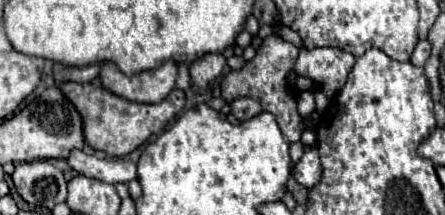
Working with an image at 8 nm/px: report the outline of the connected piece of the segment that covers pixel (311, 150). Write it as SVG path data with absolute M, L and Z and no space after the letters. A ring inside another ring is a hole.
M308 147L302 155L302 159L294 165L292 169L292 177L296 179L296 183L304 185L306 189L312 189L318 181L320 181L320 157L318 157L318 149L316 147Z

